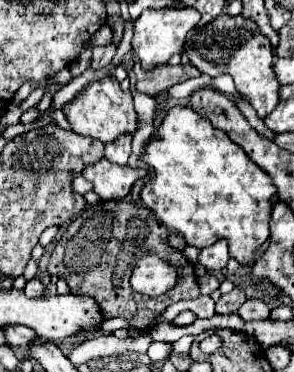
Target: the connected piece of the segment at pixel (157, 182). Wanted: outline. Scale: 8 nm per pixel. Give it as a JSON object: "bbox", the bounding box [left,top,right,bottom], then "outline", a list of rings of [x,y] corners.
{"bbox":[141,107,277,265],"outline":[[[173,107],[167,113],[161,129],[163,137],[151,137],[151,141],[145,145],[145,151],[141,153],[141,159],[153,169],[149,181],[141,189],[143,203],[155,211],[167,229],[183,231],[187,245],[203,249],[219,239],[227,239],[229,255],[241,265],[253,265],[255,251],[269,237],[269,219],[273,211],[271,199],[277,193],[271,177],[261,167],[257,167],[227,135],[223,135],[219,129],[213,129],[207,119],[195,115],[195,111],[189,107]]]}

